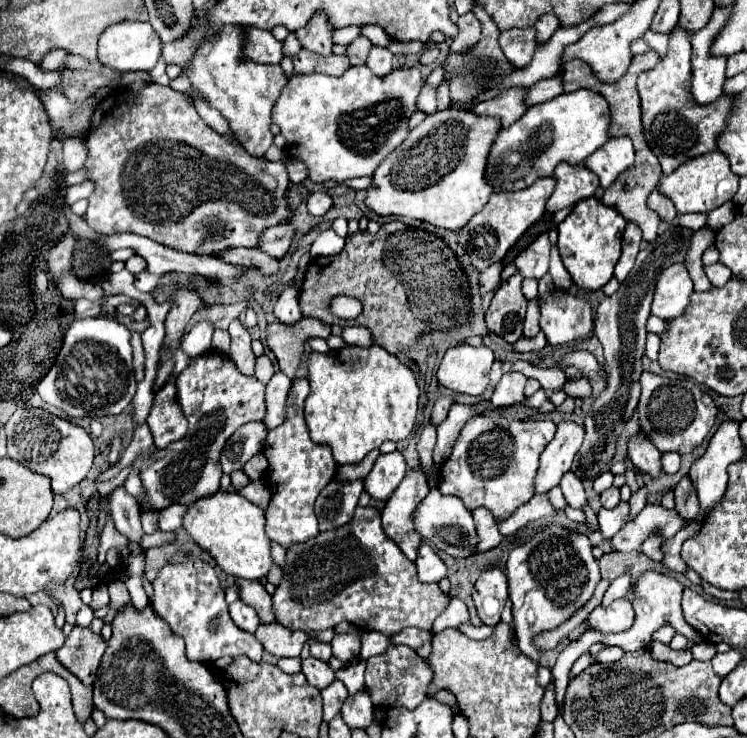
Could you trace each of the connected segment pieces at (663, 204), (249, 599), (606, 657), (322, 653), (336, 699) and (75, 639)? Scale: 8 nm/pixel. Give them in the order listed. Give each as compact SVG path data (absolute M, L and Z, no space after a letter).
M655 188L655 190L651 192L651 196L647 198L647 204L649 204L651 210L655 210L655 212L659 214L661 220L665 220L665 222L669 222L669 224L671 224L671 222L675 220L675 216L677 216L673 202L671 202L667 196L663 196L663 194L659 192L659 188Z
M237 578L235 586L239 588L239 598L245 604L249 604L251 608L255 608L261 622L275 622L273 612L271 612L271 596L259 580L241 580L241 578Z
M607 646L605 650L601 650L599 654L597 654L597 662L615 662L615 660L619 660L623 656L623 650L621 648L617 648L617 646Z
M311 642L311 656L327 662L331 658L331 646L325 642Z
M335 680L335 684L329 684L327 688L321 690L321 698L323 698L323 720L331 720L339 710L343 700L347 698L347 688L343 686L343 682Z
M75 626L56 654L67 670L71 670L85 686L91 686L103 652L105 640L99 634L95 634L91 628Z

